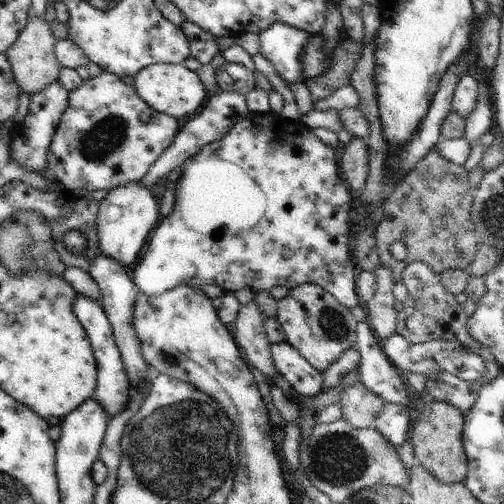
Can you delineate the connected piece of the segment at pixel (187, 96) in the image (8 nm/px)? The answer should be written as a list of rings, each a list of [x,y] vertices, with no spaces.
[[[152,64],[136,74],[134,88],[138,96],[153,110],[176,119],[184,118],[184,116],[189,114],[196,114],[200,105],[208,98],[206,88],[202,85],[200,78],[195,72],[184,68],[182,64]]]

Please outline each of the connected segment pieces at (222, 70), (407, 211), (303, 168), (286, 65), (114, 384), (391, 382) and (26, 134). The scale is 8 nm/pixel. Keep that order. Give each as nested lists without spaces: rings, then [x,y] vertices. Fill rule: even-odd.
[[[224,62],[215,70],[218,87],[224,92],[248,95],[255,88],[254,71],[246,66]]]
[[[435,146],[407,172],[396,186],[391,188],[381,208],[382,216],[375,226],[375,238],[376,250],[378,250],[382,265],[392,270],[394,282],[403,282],[402,272],[414,262],[422,262],[430,266],[430,270],[438,275],[446,270],[465,270],[472,264],[479,244],[476,232],[474,232],[474,224],[472,224],[472,193],[468,172],[464,166],[444,158]],[[394,242],[402,242],[408,249],[408,254],[402,262],[395,260],[390,252],[390,246]]]
[[[251,114],[249,117],[241,119],[228,134],[220,141],[212,142],[204,146],[202,150],[186,160],[180,170],[182,176],[177,180],[176,198],[174,210],[170,216],[160,219],[155,226],[150,239],[148,240],[145,251],[140,255],[140,259],[134,268],[131,269],[131,276],[137,290],[146,296],[158,296],[188,284],[193,288],[204,288],[206,284],[214,284],[224,292],[234,293],[242,288],[256,288],[259,291],[270,293],[275,286],[286,287],[293,290],[305,283],[312,283],[320,286],[326,293],[332,294],[334,298],[344,308],[354,309],[357,305],[363,305],[361,299],[356,294],[356,274],[354,274],[354,262],[351,260],[352,239],[353,239],[353,211],[352,196],[348,190],[348,184],[338,175],[337,158],[334,157],[335,148],[326,146],[322,140],[312,132],[306,124],[294,120],[285,120],[280,114]]]
[[[274,22],[259,36],[259,54],[272,62],[272,66],[287,86],[305,82],[304,72],[302,72],[302,54],[313,35],[300,28],[288,26],[284,22]]]
[[[76,293],[76,298],[74,298],[74,314],[84,331],[87,334],[88,341],[90,342],[94,357],[98,362],[97,371],[97,386],[94,390],[94,398],[96,402],[100,402],[100,406],[104,406],[104,410],[108,412],[110,419],[114,419],[119,416],[126,407],[128,407],[128,402],[130,396],[128,394],[128,376],[126,376],[126,370],[124,370],[124,364],[122,364],[122,358],[120,356],[120,350],[116,346],[114,340],[114,334],[112,334],[112,328],[110,322],[106,317],[103,310],[103,306],[100,306],[98,302],[94,302],[92,298],[86,298],[82,294]]]
[[[358,322],[357,340],[353,345],[361,355],[360,381],[384,403],[410,406],[408,388],[383,352],[382,343],[372,332],[368,322]]]
[[[57,81],[40,93],[30,96],[28,116],[22,120],[22,123],[9,130],[9,152],[10,156],[16,160],[16,164],[39,173],[46,170],[48,148],[56,133],[56,128],[68,108],[68,100],[70,100],[70,92]]]

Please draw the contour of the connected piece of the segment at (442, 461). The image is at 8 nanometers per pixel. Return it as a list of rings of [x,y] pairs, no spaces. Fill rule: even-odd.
[[[433,401],[424,406],[418,418],[420,422],[412,426],[410,440],[419,464],[440,482],[447,484],[466,482],[468,458],[463,448],[464,414],[448,402]]]

